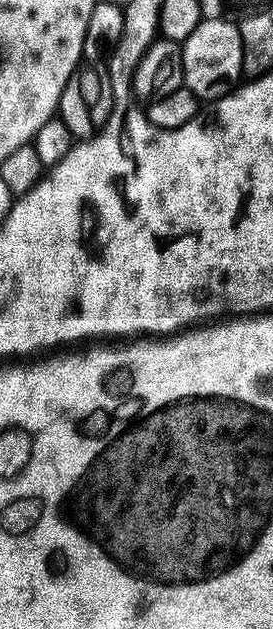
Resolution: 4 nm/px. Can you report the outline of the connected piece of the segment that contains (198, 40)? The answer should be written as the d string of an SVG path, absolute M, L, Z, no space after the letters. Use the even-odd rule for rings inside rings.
M223 16L202 19L198 27L194 27L194 31L190 31L190 35L182 42L180 54L184 68L183 88L188 89L204 103L217 101L231 93L242 77L240 31L233 22L231 25L224 20Z

